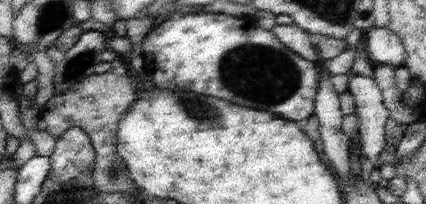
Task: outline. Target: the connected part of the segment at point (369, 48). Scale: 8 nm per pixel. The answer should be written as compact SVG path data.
M374 27L366 35L365 51L373 64L404 67L407 60L407 49L404 40L395 30L389 27Z

